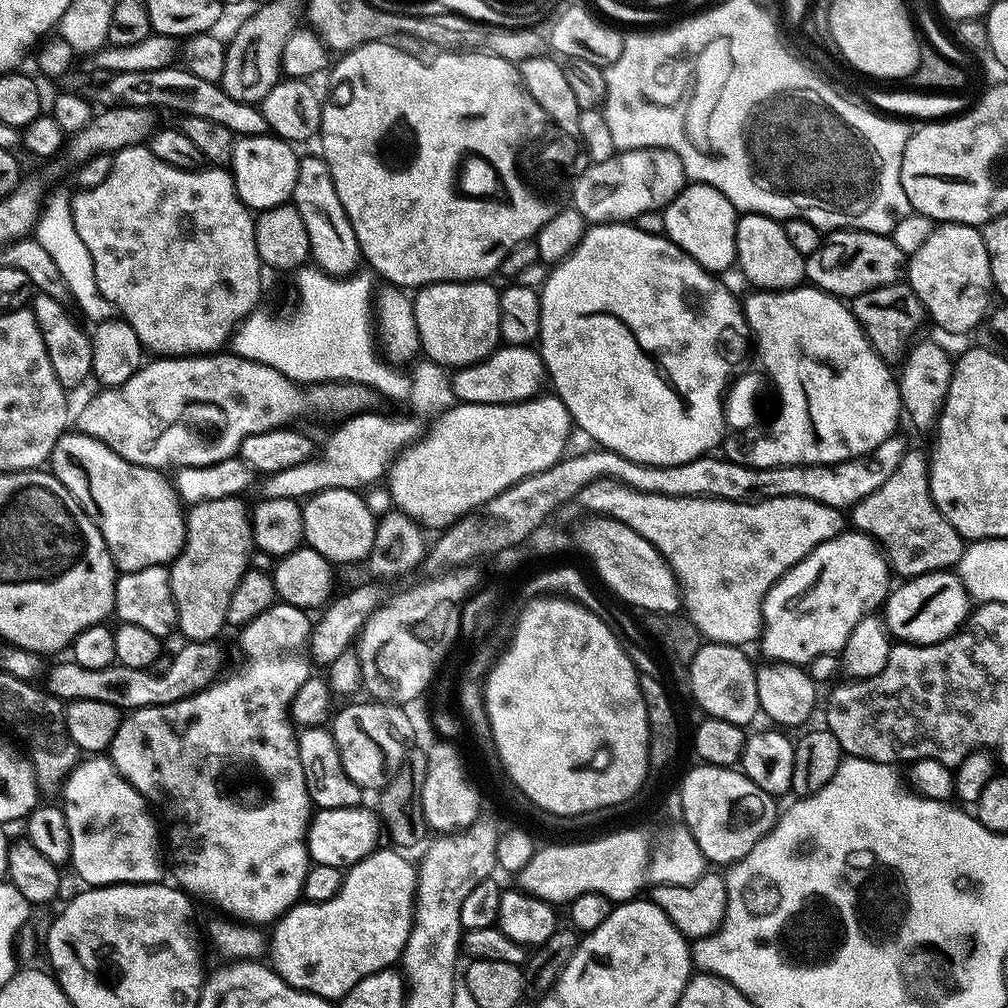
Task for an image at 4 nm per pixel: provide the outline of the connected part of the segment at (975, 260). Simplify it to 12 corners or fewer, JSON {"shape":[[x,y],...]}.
{"shape":[[937,223],[906,260],[927,319],[968,332],[994,289],[984,233]]}

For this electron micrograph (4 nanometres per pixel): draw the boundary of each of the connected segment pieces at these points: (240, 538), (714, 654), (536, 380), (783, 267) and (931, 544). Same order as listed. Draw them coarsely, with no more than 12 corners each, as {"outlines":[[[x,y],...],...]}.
{"outlines":[[[235,496],[187,509],[168,581],[194,644],[228,624],[254,551]],[[701,643],[687,665],[705,717],[748,726],[760,712],[743,647]],[[504,344],[451,373],[462,404],[517,404],[541,395],[535,347]],[[736,222],[736,264],[765,292],[805,283],[806,257],[783,223]],[[925,453],[850,510],[900,578],[955,569],[966,547],[930,494]]]}

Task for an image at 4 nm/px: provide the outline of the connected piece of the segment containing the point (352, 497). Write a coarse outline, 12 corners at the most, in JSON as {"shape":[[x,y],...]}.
{"shape":[[359,491],[303,501],[304,539],[333,565],[363,561],[377,517]]}

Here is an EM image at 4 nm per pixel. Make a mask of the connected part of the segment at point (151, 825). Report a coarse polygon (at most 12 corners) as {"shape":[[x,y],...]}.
{"shape":[[107,755],[64,780],[70,864],[89,887],[163,879],[145,797]]}

